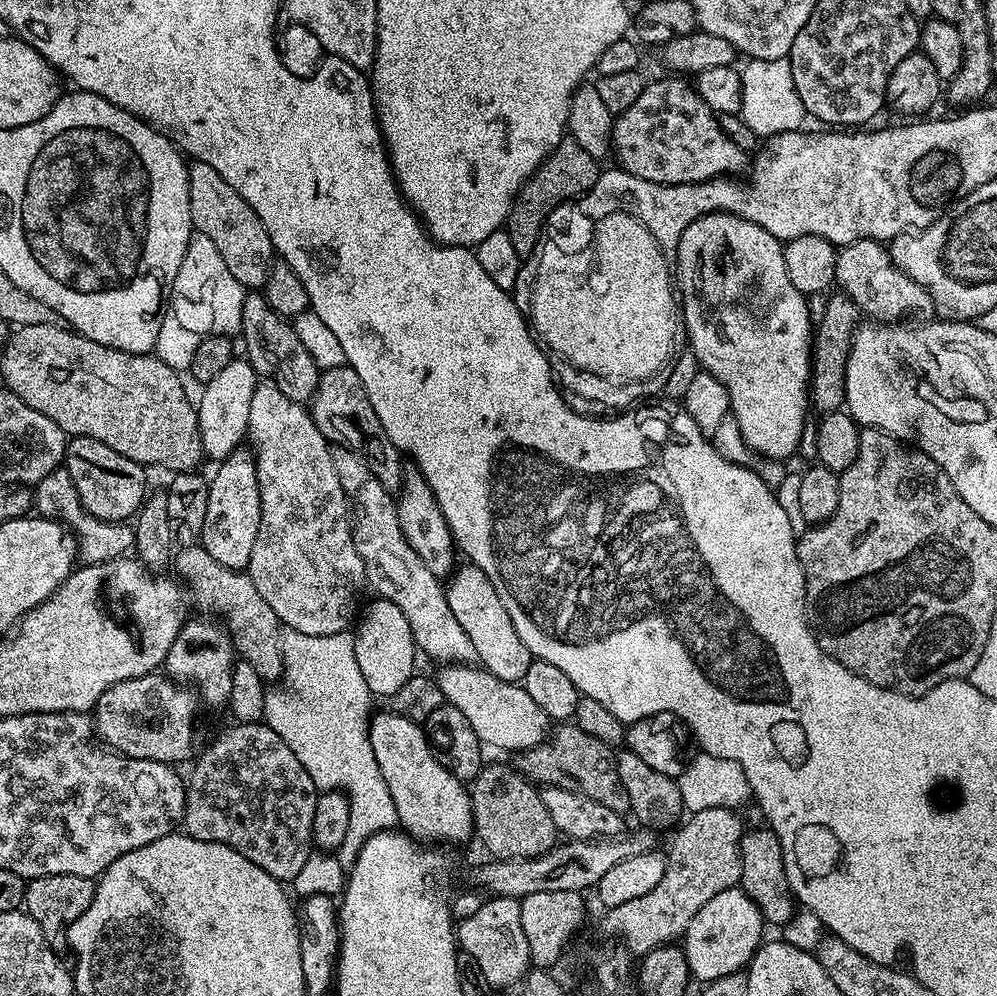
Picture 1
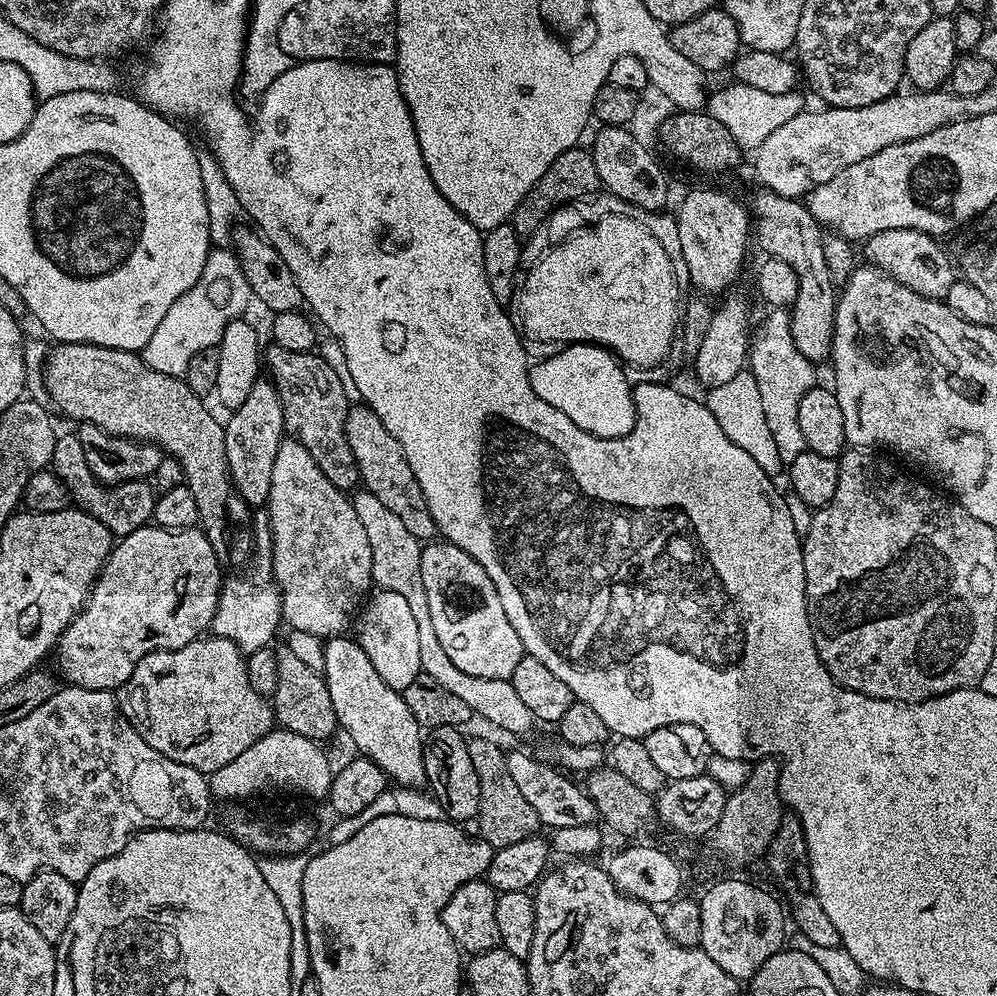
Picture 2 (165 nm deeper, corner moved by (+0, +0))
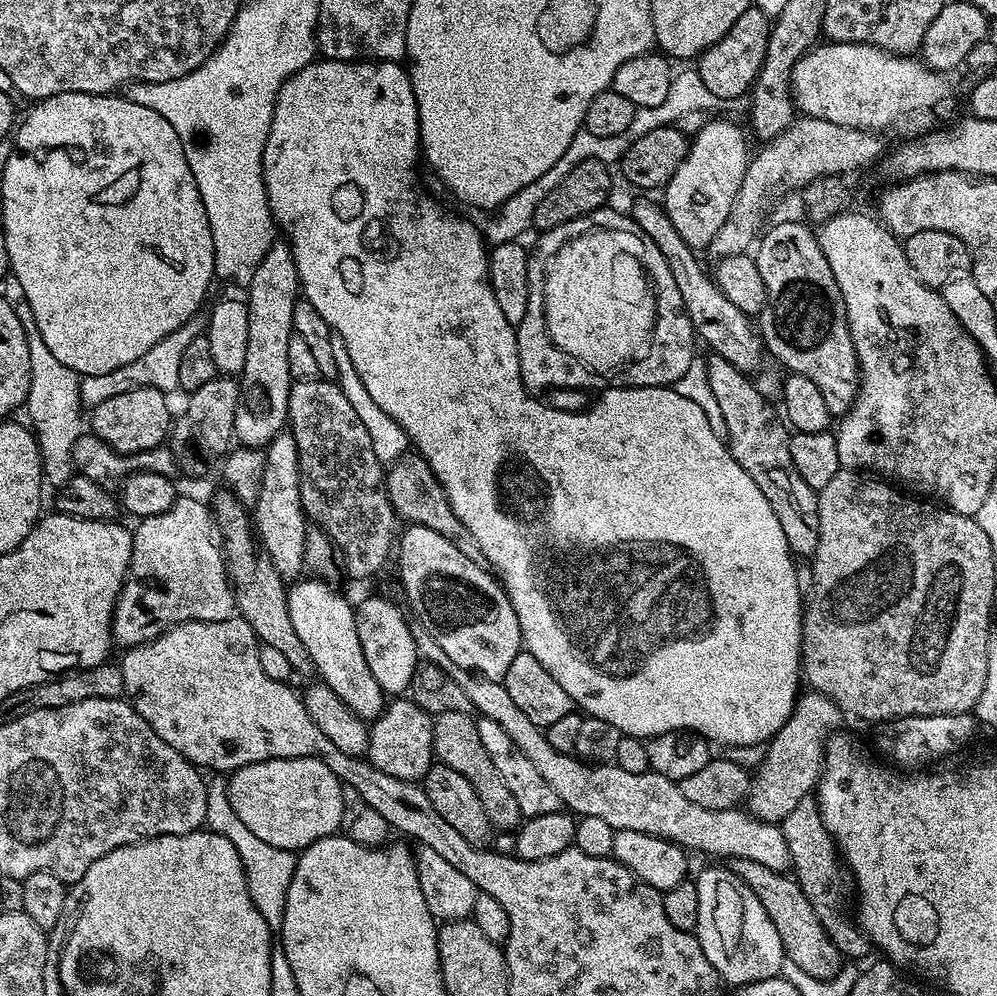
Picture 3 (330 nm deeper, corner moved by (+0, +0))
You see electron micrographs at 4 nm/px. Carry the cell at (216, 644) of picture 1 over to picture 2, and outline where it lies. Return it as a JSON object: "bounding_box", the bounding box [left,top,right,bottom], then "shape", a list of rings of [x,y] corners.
{"bounding_box":[211,511,282,654],"shape":[[[267,511],[251,517],[252,521],[252,555],[248,557],[237,576],[223,581],[218,594],[218,606],[212,618],[211,635],[234,642],[241,652],[247,654],[254,650],[269,647],[276,636],[276,631],[282,628],[282,602],[280,588],[276,585],[272,569],[272,527],[268,521]]]}

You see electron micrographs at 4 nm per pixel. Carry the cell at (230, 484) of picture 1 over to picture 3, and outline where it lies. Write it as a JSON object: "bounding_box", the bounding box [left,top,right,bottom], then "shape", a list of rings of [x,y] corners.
{"bounding_box":[234,242,301,449],"shape":[[[273,242],[266,258],[254,270],[254,278],[246,286],[246,303],[248,305],[248,321],[250,330],[246,334],[246,362],[244,369],[238,374],[240,397],[238,398],[238,410],[234,412],[235,439],[243,447],[263,449],[280,432],[285,431],[288,424],[288,399],[293,386],[293,378],[290,374],[290,361],[288,361],[288,348],[292,331],[292,319],[294,318],[294,306],[301,295],[298,270],[294,266],[292,246],[287,242]]]}

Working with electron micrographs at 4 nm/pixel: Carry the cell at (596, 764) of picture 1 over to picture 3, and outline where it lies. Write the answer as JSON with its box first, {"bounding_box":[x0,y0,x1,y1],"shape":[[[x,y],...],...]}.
{"bounding_box":[731,858,842,980],"shape":[[[750,858],[731,861],[732,872],[750,890],[754,890],[756,897],[762,902],[762,910],[770,914],[770,922],[774,922],[774,930],[778,930],[778,938],[782,938],[782,946],[787,960],[794,962],[794,966],[802,966],[806,974],[819,980],[829,980],[831,976],[840,973],[842,957],[838,946],[826,934],[822,922],[818,922],[818,914],[814,914],[814,906],[801,890],[799,882],[791,875],[770,870],[770,866],[762,866],[762,862],[750,862]]]}

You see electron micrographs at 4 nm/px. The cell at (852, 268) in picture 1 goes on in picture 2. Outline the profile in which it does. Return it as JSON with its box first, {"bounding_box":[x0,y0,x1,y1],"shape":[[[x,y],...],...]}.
{"bounding_box":[863,228,958,301],"shape":[[[903,228],[902,230],[882,230],[878,234],[863,241],[864,256],[869,265],[880,269],[891,280],[897,280],[902,286],[914,290],[918,295],[925,296],[927,300],[947,301],[950,286],[958,278],[958,268],[952,265],[950,257],[944,253],[939,239],[927,236],[916,228]]]}

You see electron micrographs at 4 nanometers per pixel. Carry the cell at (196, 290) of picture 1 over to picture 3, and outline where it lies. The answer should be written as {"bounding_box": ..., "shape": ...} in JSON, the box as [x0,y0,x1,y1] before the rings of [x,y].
{"bounding_box":[80,320,202,408],"shape":[[[196,320],[188,321],[179,328],[178,331],[172,331],[164,339],[160,339],[149,351],[140,359],[133,363],[127,363],[126,366],[120,366],[117,370],[112,370],[109,374],[88,375],[81,379],[80,399],[81,403],[88,408],[104,402],[108,398],[114,398],[117,394],[124,394],[128,390],[138,388],[158,389],[163,393],[169,393],[170,390],[176,390],[178,384],[179,363],[182,362],[182,353],[190,346],[190,342],[198,335],[201,335],[202,326]]]}

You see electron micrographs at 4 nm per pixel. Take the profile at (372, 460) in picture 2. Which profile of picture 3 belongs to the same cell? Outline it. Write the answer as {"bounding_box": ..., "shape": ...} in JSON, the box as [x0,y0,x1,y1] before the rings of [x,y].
{"bounding_box":[383,454,485,564],"shape":[[[419,454],[399,456],[387,469],[383,485],[388,491],[392,509],[401,521],[426,526],[426,530],[434,530],[442,534],[442,538],[450,538],[450,542],[454,542],[454,546],[458,546],[458,550],[462,550],[462,554],[466,554],[466,558],[470,558],[475,564],[485,563],[482,546],[478,546],[474,534],[466,530],[466,526],[462,524],[462,518],[454,514],[446,498],[446,490],[440,485],[434,470],[430,470],[423,456]]]}

